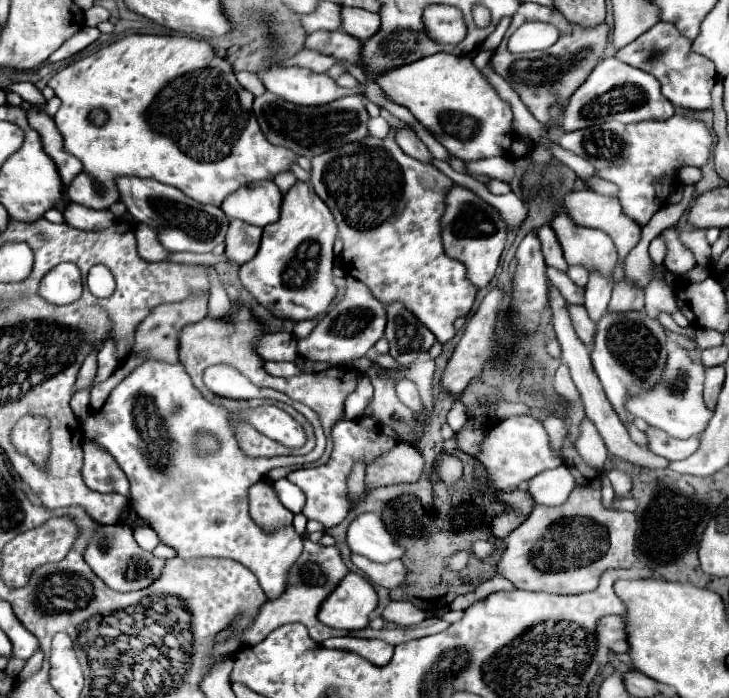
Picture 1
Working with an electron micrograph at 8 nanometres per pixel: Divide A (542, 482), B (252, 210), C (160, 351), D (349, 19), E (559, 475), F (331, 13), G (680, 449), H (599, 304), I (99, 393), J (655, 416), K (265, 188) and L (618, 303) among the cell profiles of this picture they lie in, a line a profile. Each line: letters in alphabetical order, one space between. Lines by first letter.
A E
B K
C I
D
F
G
H
J
L

